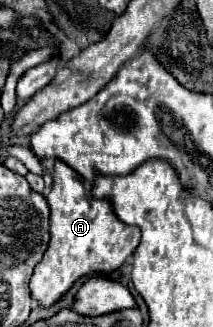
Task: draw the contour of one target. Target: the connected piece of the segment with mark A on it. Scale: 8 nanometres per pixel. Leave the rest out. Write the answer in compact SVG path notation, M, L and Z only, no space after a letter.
M54 161L52 175L52 191L46 195L50 205L50 243L30 279L30 293L40 307L54 305L88 273L110 273L122 267L140 243L140 229L122 223L108 201L94 199L90 181L72 175L70 167L62 161Z

